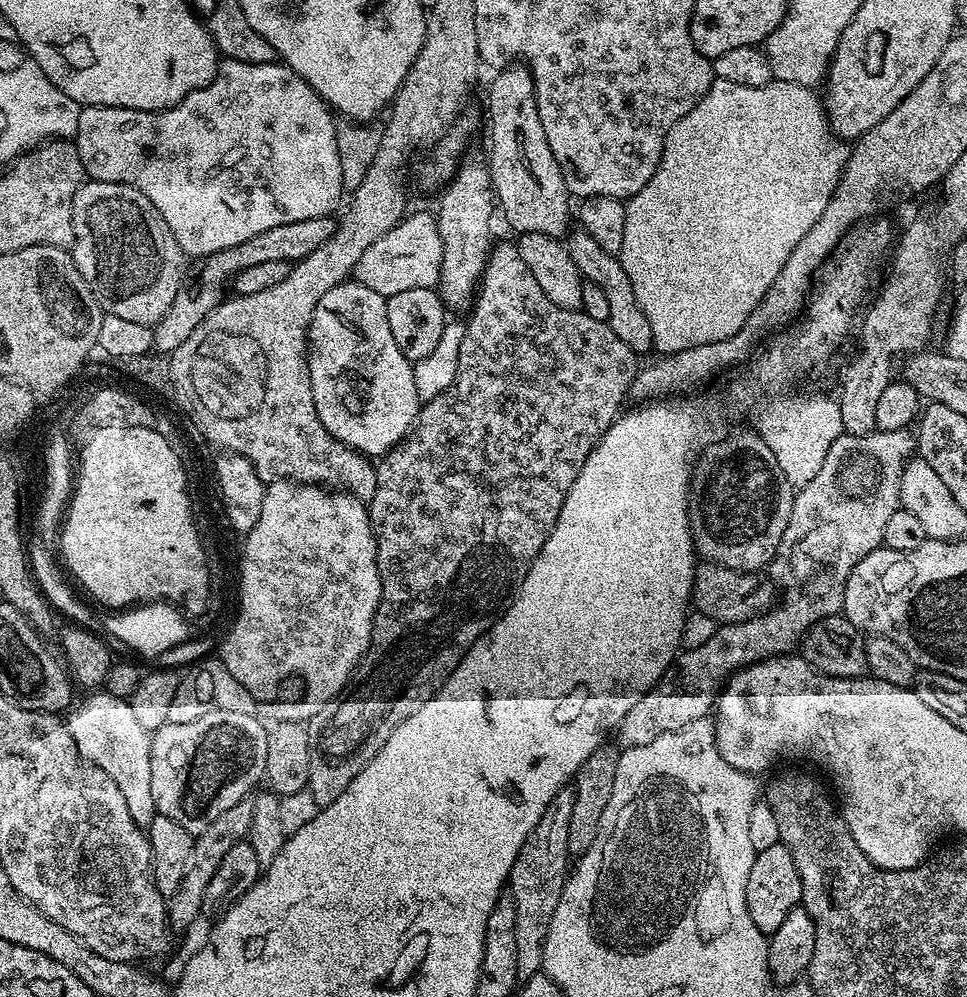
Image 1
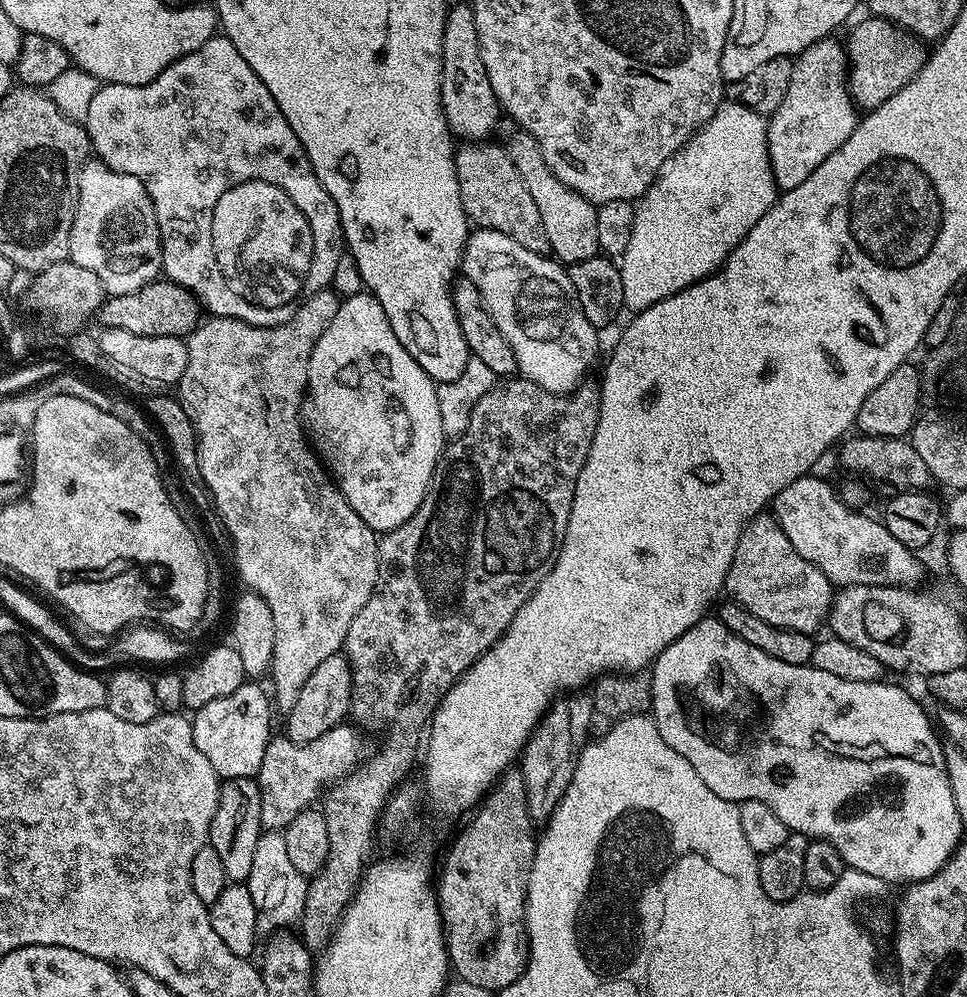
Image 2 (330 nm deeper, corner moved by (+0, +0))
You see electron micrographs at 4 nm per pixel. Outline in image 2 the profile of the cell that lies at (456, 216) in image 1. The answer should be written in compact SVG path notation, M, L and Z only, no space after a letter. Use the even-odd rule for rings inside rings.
M471 3L451 5L448 8L446 26L442 34L442 70L440 71L440 97L442 110L446 114L448 129L453 137L464 142L484 142L502 120L502 109L494 90L490 86L490 78L486 78L486 66L482 66L482 54L478 46L478 26L474 22Z

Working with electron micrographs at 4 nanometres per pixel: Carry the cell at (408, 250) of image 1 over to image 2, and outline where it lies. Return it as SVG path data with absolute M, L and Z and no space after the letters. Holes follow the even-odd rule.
M477 227L464 247L462 274L470 278L474 286L478 286L478 294L482 294L486 310L490 310L490 318L494 318L494 326L502 330L502 338L506 338L514 350L516 367L523 379L559 396L569 395L585 383L587 376L584 375L596 360L600 340L596 337L599 336L597 328L586 322L586 314L582 314L582 306L578 306L578 298L565 265L551 255L518 246L514 238L506 238L506 234L498 230Z

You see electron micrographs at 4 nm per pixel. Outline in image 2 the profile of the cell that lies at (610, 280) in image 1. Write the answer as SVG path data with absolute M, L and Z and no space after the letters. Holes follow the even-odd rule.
M523 130L513 133L506 141L510 162L514 162L522 182L526 182L526 190L530 190L530 195L534 197L534 206L538 206L551 255L565 266L586 262L586 258L601 255L598 246L597 205L591 204L582 194L566 186L566 182L562 182L562 178L558 178L558 174L546 166L546 158L531 134Z

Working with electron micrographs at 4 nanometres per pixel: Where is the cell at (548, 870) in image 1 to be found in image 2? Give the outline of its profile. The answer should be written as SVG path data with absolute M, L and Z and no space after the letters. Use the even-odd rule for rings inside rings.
M564 694L552 701L548 711L536 724L522 753L522 771L526 786L528 817L534 822L547 822L574 778L578 758L592 732L592 698L588 694Z

